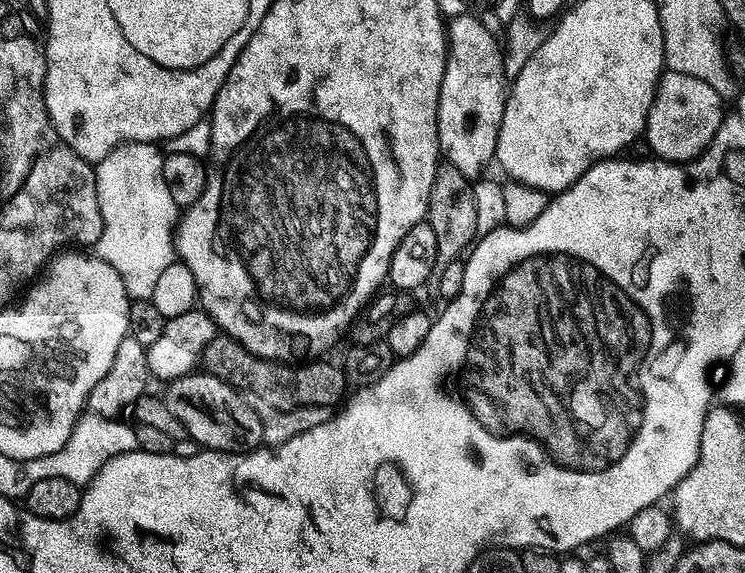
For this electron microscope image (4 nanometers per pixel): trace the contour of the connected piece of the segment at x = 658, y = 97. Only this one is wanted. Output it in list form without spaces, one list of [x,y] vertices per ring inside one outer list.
[[[665,71],[656,87],[648,115],[646,138],[652,147],[652,156],[673,162],[695,160],[710,146],[714,134],[718,134],[718,126],[726,115],[724,104],[714,86],[706,86],[702,78]]]

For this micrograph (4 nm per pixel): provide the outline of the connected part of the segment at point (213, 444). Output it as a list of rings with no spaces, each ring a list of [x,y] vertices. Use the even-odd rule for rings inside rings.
[[[193,370],[171,381],[165,388],[168,389],[162,392],[164,404],[182,422],[189,437],[195,439],[201,449],[214,452],[255,452],[264,444],[261,413],[256,413],[247,404],[249,401],[224,380],[210,376],[203,370]]]

